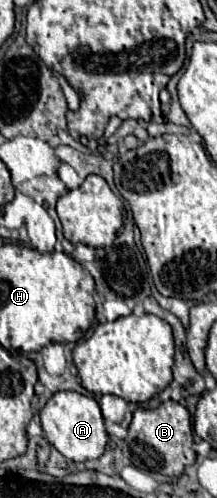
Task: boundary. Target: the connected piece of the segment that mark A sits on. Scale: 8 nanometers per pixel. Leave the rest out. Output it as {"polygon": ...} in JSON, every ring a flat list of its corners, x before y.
{"polygon":[[61,391,55,393,45,407,39,411,41,427,45,431,47,441,63,453,71,461,89,461,103,455,105,445,109,441,109,435,105,431,105,421,101,415,101,409,97,401,89,395,81,395,75,391]]}

